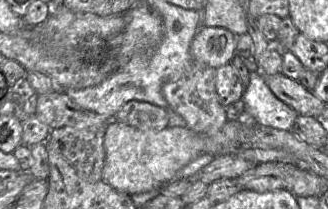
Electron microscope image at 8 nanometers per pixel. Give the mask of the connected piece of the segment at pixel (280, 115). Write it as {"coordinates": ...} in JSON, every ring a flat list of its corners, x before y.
{"coordinates":[[255,57,243,58,250,73,250,83,245,88,242,100,245,103,245,111,255,121,263,126,273,127,279,130,291,131,299,114,286,103,278,99,265,82,263,73,259,70]]}

